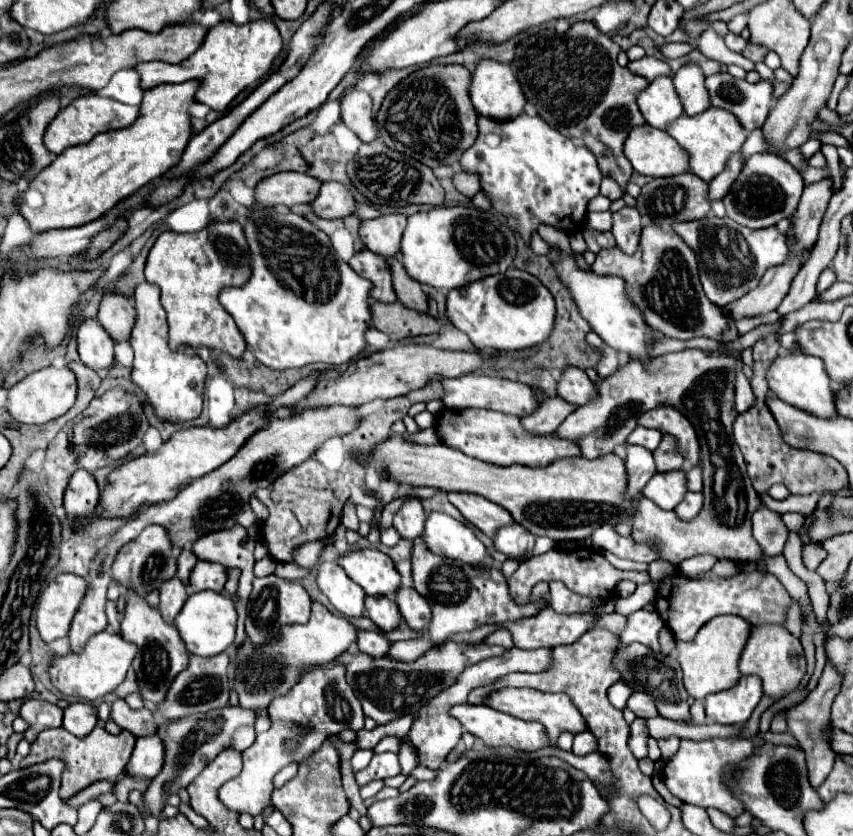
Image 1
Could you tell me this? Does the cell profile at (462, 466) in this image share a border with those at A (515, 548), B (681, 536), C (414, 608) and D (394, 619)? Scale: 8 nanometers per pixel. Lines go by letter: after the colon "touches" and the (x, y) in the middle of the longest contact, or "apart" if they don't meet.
A: touches (526, 529)
B: touches (595, 457)
C: apart
D: apart

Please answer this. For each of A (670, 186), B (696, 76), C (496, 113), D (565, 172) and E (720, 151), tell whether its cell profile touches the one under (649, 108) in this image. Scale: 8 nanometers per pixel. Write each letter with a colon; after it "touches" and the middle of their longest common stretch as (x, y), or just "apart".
A: apart
B: touches (678, 95)
C: apart
D: apart
E: touches (674, 121)

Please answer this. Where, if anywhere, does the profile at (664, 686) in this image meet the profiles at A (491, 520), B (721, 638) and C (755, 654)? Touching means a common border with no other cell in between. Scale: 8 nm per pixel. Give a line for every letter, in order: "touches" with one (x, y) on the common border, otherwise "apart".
A: apart
B: touches (681, 675)
C: apart

